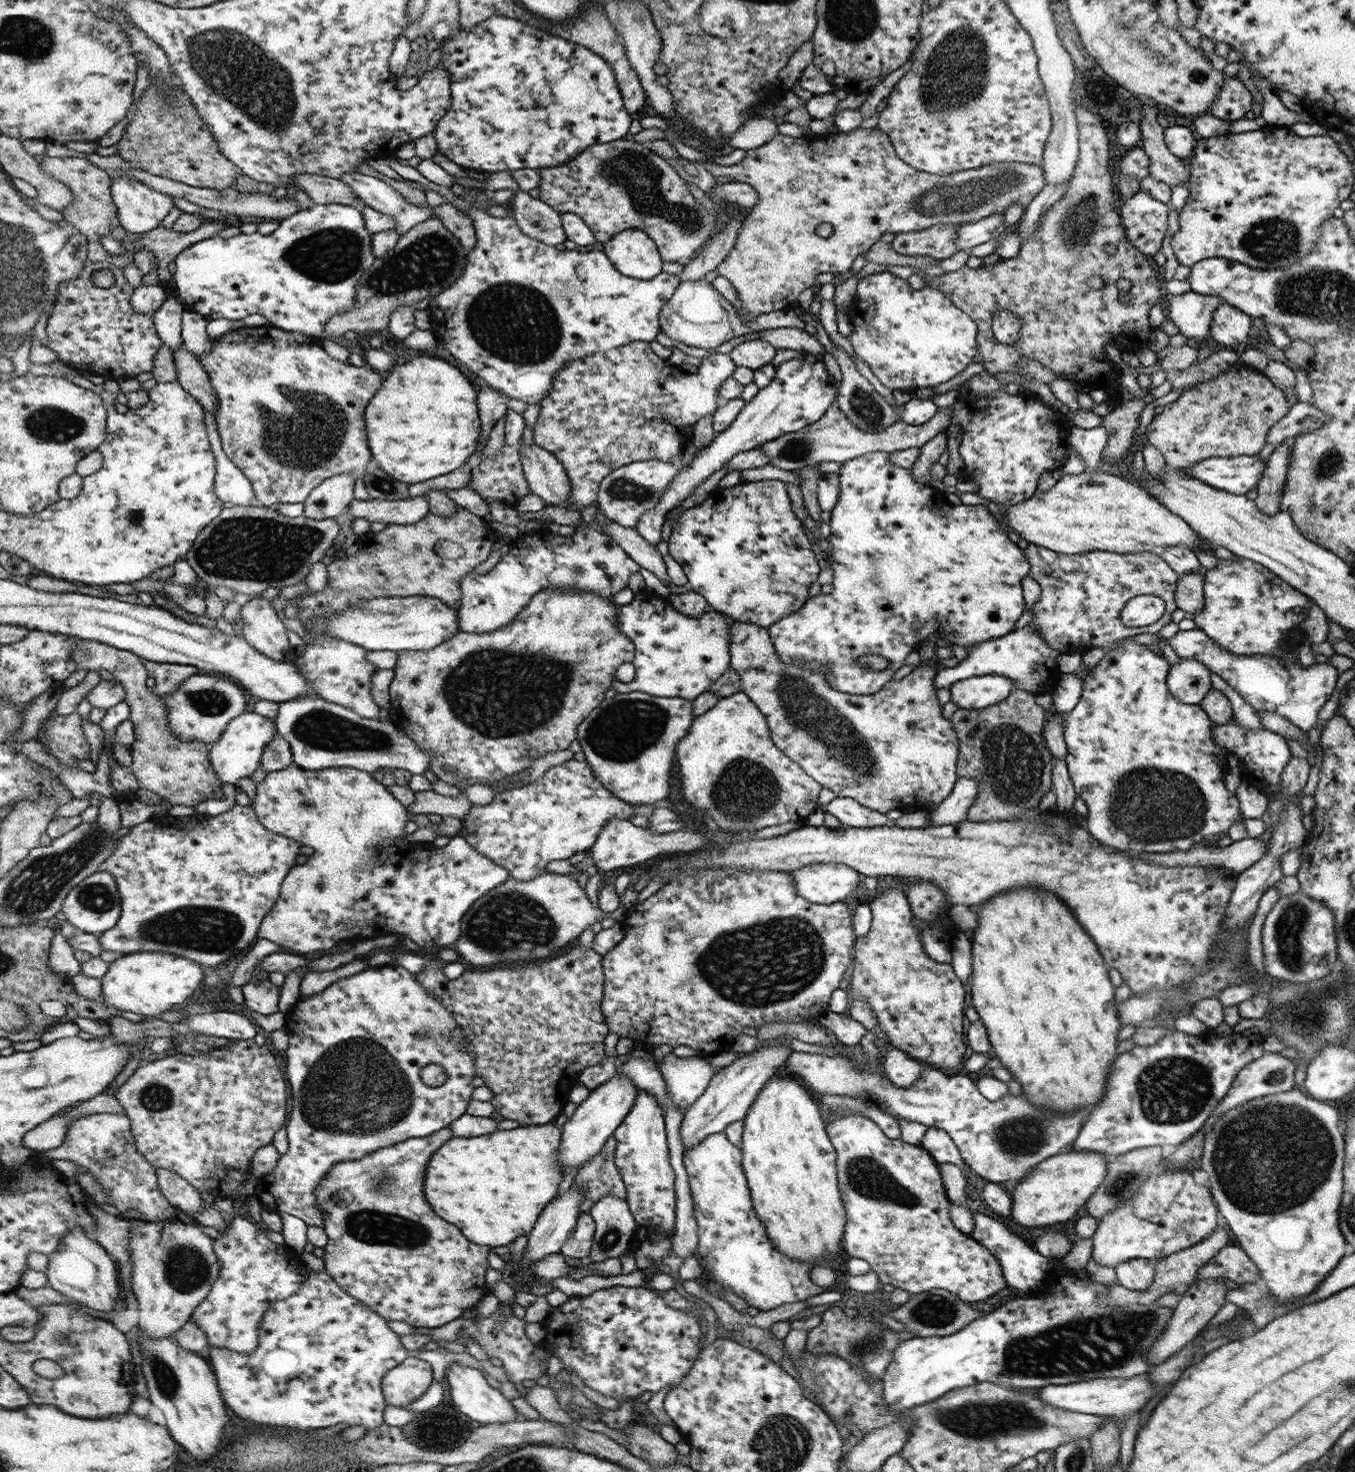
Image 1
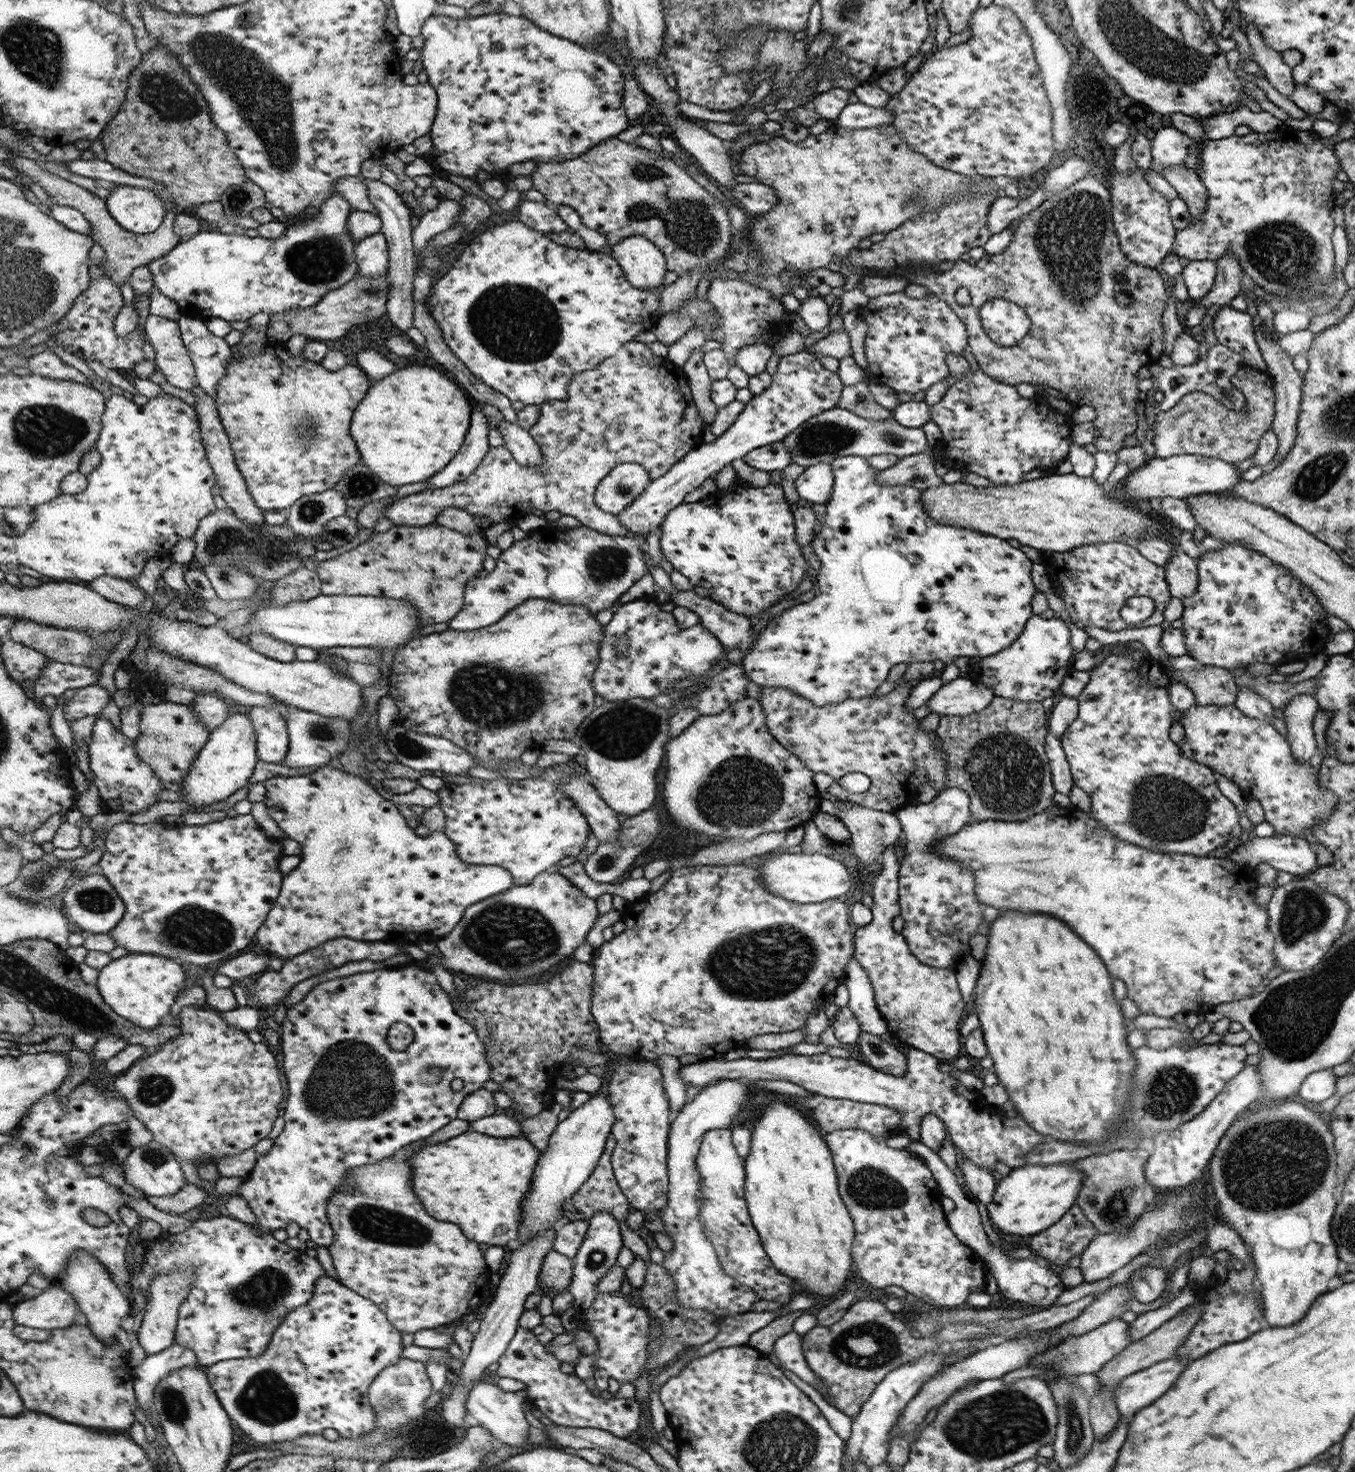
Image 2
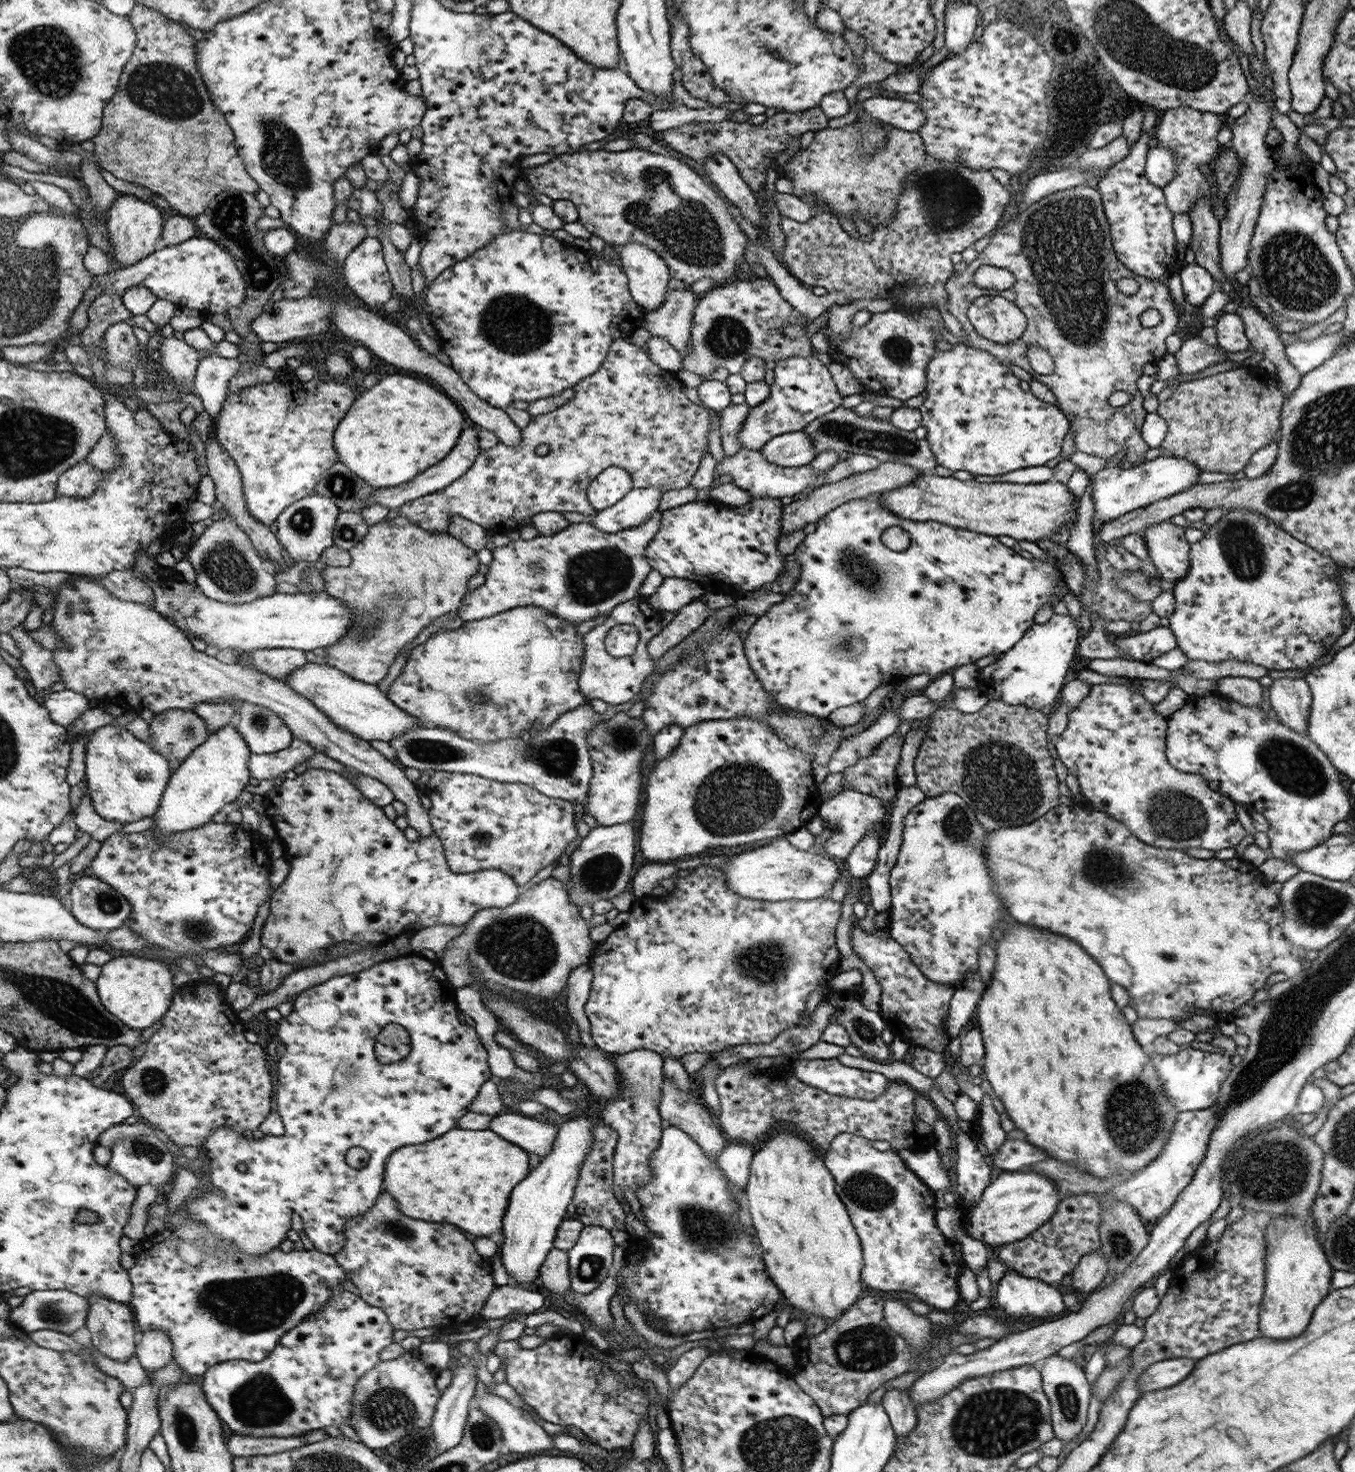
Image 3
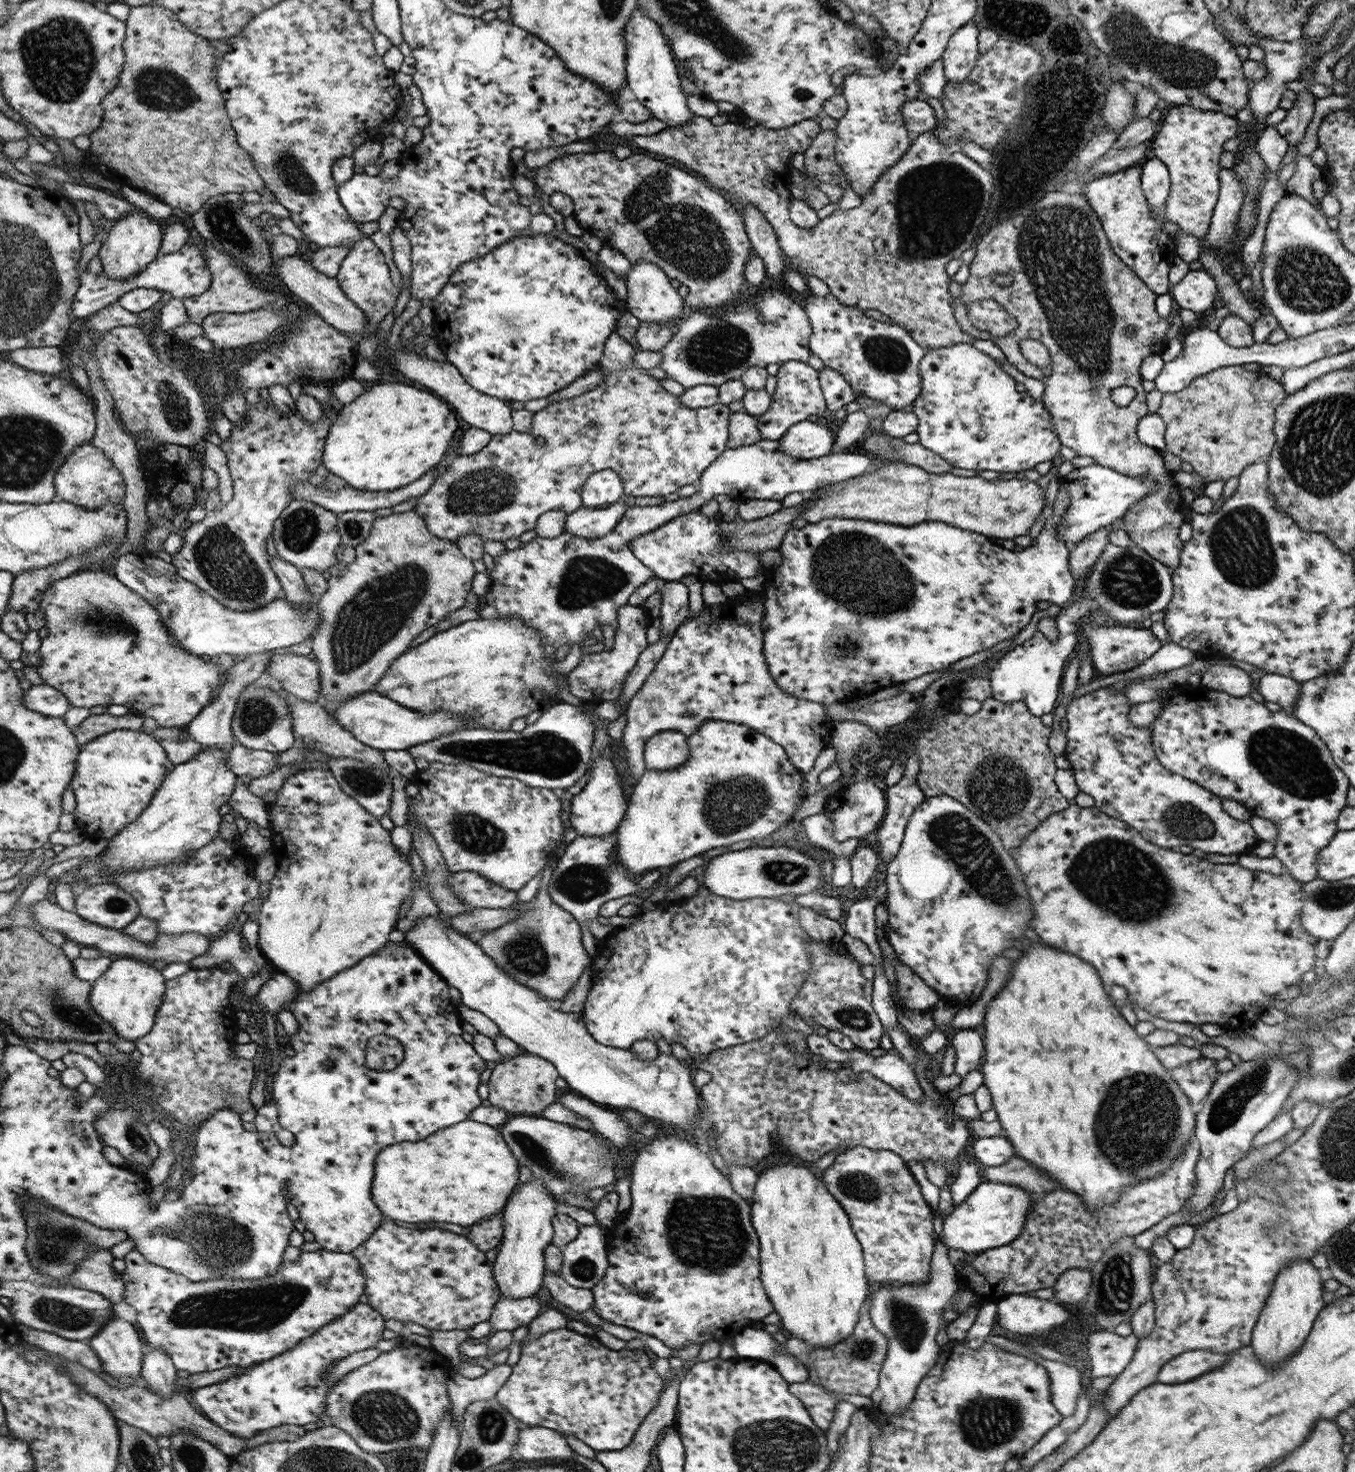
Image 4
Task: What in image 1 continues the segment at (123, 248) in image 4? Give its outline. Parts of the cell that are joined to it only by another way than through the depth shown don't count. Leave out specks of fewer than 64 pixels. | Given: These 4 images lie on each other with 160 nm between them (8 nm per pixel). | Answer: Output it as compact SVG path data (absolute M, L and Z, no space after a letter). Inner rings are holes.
M114 177L113 201L117 205L117 215L120 226L132 234L148 233L160 227L162 219L175 207L173 198L162 191L154 190L154 187L146 183L128 177Z

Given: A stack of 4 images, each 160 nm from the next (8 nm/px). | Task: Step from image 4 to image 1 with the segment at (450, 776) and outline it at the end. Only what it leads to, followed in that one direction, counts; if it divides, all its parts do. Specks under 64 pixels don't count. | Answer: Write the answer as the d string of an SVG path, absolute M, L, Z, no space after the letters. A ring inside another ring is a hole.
M571 759L551 767L536 782L495 793L489 804L473 804L465 818L460 818L462 827L458 835L467 839L481 855L506 867L512 878L527 881L544 874L547 864L552 860L566 860L573 857L574 853L588 852L611 818L629 820L631 816L636 816L638 810L638 805L619 799L602 784L593 774L589 763Z

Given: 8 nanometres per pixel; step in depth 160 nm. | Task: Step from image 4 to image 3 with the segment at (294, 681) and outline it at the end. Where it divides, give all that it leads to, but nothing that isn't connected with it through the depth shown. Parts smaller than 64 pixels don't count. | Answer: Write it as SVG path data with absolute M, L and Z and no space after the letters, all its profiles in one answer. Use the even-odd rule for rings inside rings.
M291 648L260 649L252 652L253 669L284 680L304 663L308 663L303 650Z

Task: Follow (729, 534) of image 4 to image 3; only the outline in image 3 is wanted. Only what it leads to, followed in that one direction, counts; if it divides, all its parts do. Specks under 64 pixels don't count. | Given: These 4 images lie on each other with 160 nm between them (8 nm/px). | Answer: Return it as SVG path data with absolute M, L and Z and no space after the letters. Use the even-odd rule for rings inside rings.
M902 461L881 462L874 470L850 475L841 481L814 488L812 493L808 494L805 498L799 499L797 502L793 502L782 508L781 536L786 536L792 532L800 531L801 529L803 530L806 525L816 524L820 517L824 517L834 508L846 502L864 498L875 493L884 494L888 490L906 486L914 482L921 473L922 472L917 468Z

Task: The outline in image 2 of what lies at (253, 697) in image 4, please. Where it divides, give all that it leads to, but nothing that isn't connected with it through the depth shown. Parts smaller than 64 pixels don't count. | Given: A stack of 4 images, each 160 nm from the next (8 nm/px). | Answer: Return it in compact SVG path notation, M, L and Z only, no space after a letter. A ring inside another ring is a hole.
M255 706L247 714L257 731L257 750L262 762L282 762L289 752L285 718L274 707Z

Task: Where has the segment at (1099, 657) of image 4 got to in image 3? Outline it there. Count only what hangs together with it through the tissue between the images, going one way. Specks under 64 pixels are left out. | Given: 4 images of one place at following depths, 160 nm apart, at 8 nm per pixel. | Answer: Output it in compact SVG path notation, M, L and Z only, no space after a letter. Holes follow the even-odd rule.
M1159 626L1150 631L1140 631L1128 636L1111 638L1112 644L1123 650L1121 658L1151 663L1157 656L1177 648L1172 630Z

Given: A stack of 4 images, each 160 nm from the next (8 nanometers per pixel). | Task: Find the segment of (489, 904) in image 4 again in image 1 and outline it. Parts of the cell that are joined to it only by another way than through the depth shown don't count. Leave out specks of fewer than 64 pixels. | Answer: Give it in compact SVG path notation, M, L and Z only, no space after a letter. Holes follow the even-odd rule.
M296 763L285 770L268 773L257 784L250 805L260 821L276 834L311 846L316 852L305 865L290 869L281 882L276 904L260 924L260 938L303 955L332 948L345 939L352 942L374 939L388 932L408 936L422 948L451 947L461 937L465 913L490 890L512 878L506 867L481 855L458 834L444 847L404 841L408 837L404 833L408 810L386 787L362 770L350 767L304 770Z

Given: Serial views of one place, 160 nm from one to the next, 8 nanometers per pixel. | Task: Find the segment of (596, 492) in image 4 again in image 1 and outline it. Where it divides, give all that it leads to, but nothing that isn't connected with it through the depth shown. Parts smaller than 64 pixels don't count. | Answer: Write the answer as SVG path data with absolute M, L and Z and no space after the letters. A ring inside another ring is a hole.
M652 459L631 462L621 466L605 477L600 484L597 494L597 507L610 521L622 527L636 529L642 514L654 509L661 502L662 495L669 488L669 484L678 476L681 465L678 461L663 461Z

